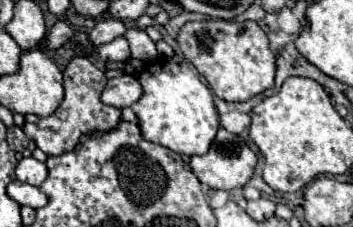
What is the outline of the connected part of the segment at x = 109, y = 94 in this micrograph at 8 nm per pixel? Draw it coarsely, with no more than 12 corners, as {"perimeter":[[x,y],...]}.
{"perimeter":[[124,74],[110,78],[102,102],[132,106],[142,96],[140,82]]}

